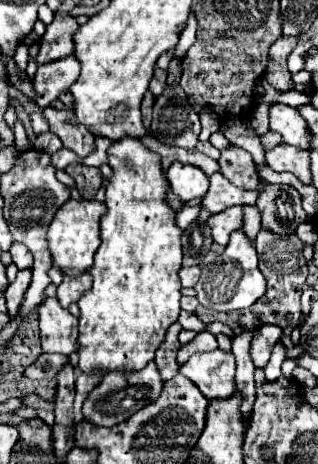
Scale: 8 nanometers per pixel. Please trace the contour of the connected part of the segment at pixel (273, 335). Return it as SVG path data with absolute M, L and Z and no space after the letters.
M274 325L260 327L260 331L254 333L254 339L250 343L250 357L252 357L252 363L256 369L266 367L266 363L270 359L270 351L280 341L280 337L282 337L282 329L274 327Z

